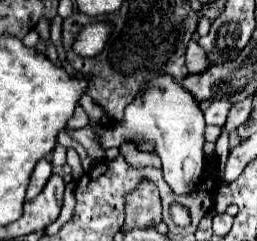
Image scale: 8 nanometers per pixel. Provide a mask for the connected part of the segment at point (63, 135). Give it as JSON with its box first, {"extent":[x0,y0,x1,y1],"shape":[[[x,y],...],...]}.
{"extent":[57,128,87,158],"shape":[[[67,128],[63,129],[58,134],[57,142],[59,142],[62,146],[66,147],[67,149],[75,149],[81,158],[85,158],[85,156],[87,156],[87,152],[84,150],[83,146],[71,138]]]}

